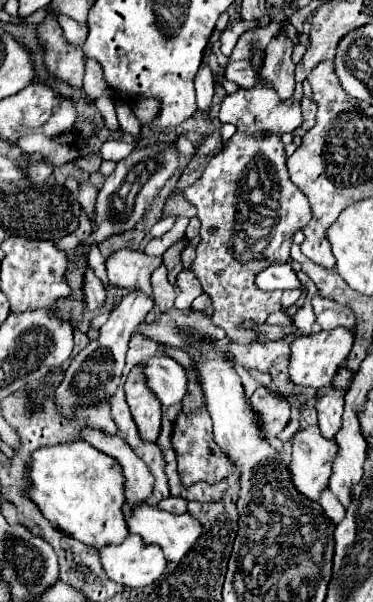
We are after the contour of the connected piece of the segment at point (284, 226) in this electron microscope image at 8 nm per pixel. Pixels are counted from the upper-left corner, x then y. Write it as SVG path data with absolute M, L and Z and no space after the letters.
M234 134L226 150L212 156L204 174L190 186L190 190L184 190L184 196L196 206L198 218L202 222L202 242L196 246L192 272L200 280L202 290L212 298L212 324L220 326L230 340L238 344L250 344L254 334L240 330L240 322L244 322L244 316L252 316L254 322L266 322L268 314L282 308L282 292L264 292L256 288L254 278L264 268L286 262L290 258L294 232L302 230L302 226L310 220L308 198L304 198L304 194L300 194L300 190L296 190L296 186L292 186L288 178L284 144L280 142L280 138L246 138L246 134Z

